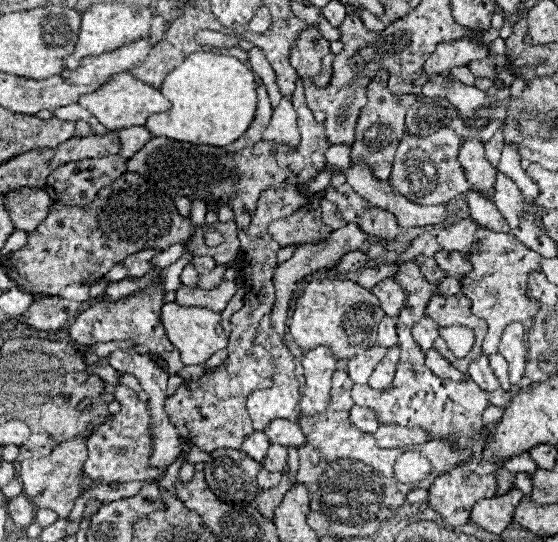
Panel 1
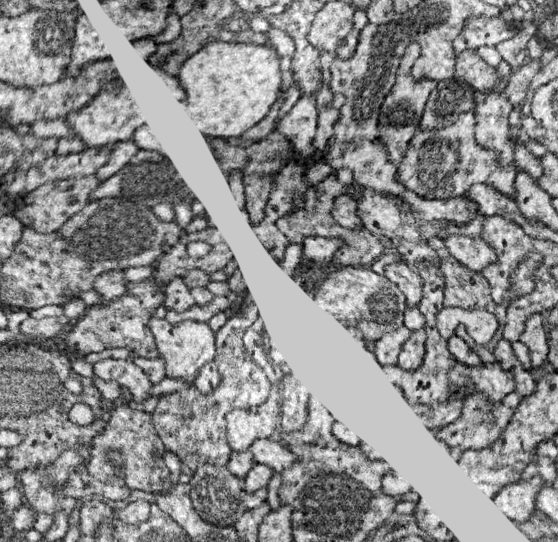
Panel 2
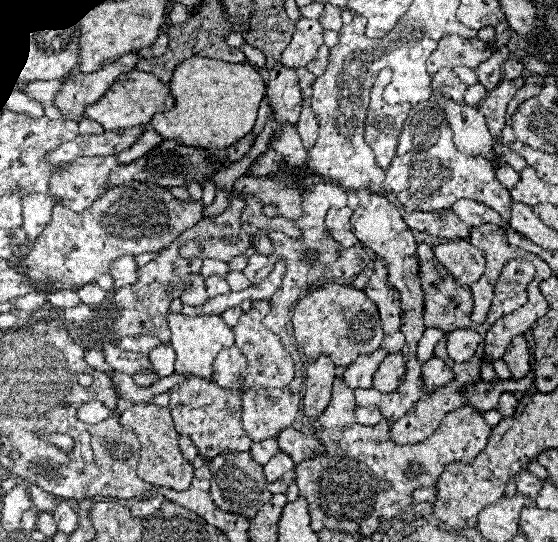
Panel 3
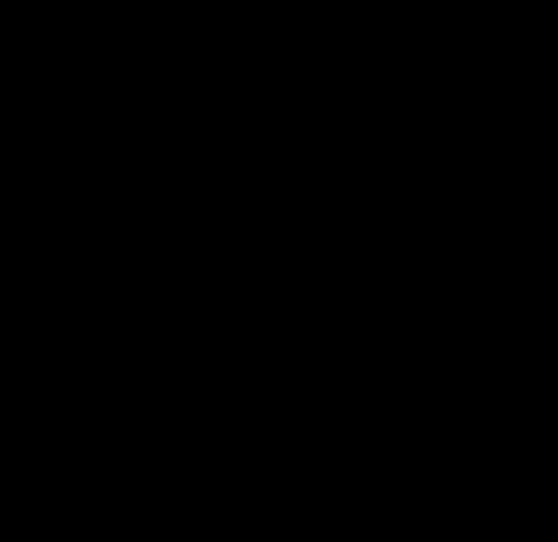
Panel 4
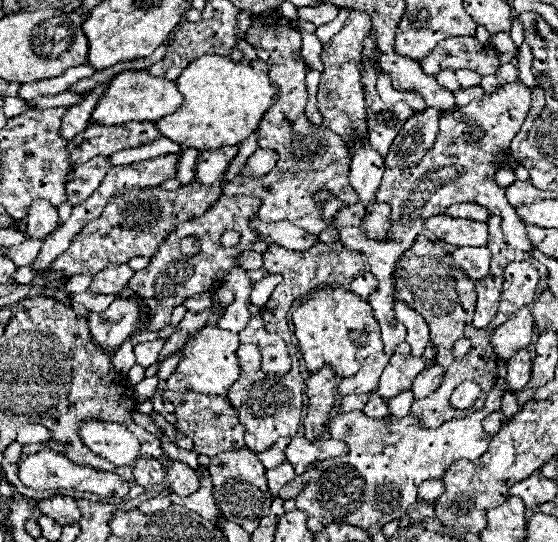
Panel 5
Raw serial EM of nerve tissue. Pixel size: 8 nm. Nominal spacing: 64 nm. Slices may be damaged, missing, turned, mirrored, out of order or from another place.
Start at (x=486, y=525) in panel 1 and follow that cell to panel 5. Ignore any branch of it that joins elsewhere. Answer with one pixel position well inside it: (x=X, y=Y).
(x=507, y=525)

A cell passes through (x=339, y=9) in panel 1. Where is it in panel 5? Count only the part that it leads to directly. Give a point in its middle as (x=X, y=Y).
(x=320, y=16)

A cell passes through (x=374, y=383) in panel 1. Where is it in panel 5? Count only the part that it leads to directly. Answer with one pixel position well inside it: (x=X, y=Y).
(x=399, y=374)

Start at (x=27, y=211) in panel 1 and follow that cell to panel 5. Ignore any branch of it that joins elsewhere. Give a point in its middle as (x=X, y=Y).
(x=43, y=220)

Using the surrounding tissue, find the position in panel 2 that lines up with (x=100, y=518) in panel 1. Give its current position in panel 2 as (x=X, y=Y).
(x=97, y=520)

